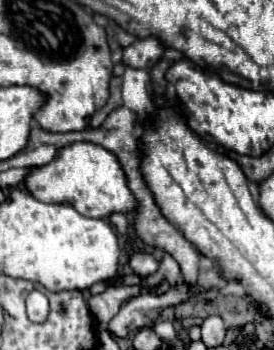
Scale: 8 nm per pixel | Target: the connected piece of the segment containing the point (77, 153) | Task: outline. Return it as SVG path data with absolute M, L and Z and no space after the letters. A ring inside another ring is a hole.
M71 143L59 149L59 155L51 163L31 167L23 183L29 193L37 197L37 201L73 205L87 217L107 217L113 211L127 213L137 207L137 201L127 187L125 173L117 157L113 157L113 153L109 153L101 145L93 143Z

